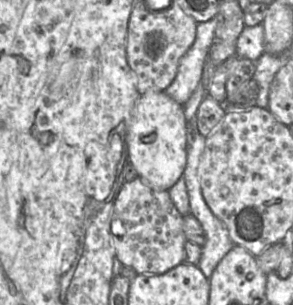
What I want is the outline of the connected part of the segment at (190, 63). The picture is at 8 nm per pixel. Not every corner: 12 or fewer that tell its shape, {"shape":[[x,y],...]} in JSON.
{"shape":[[216,19],[197,24],[195,40],[164,90],[182,106],[202,78]]}

